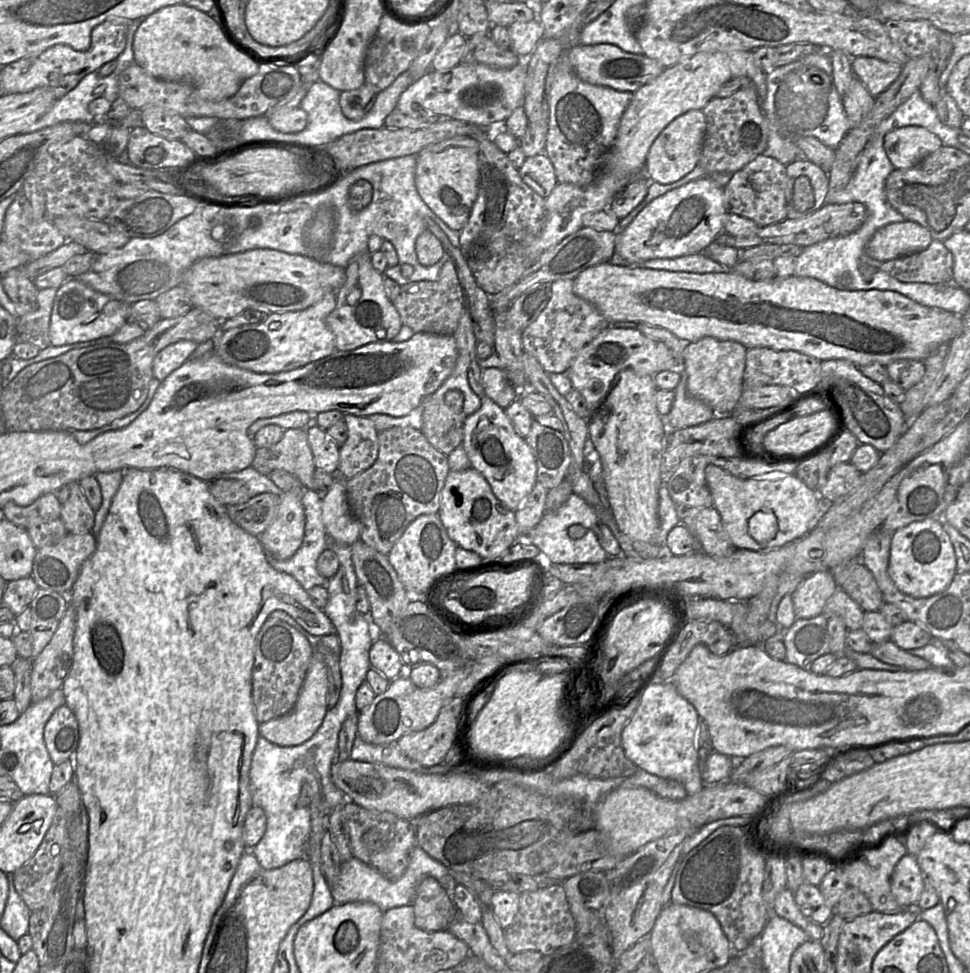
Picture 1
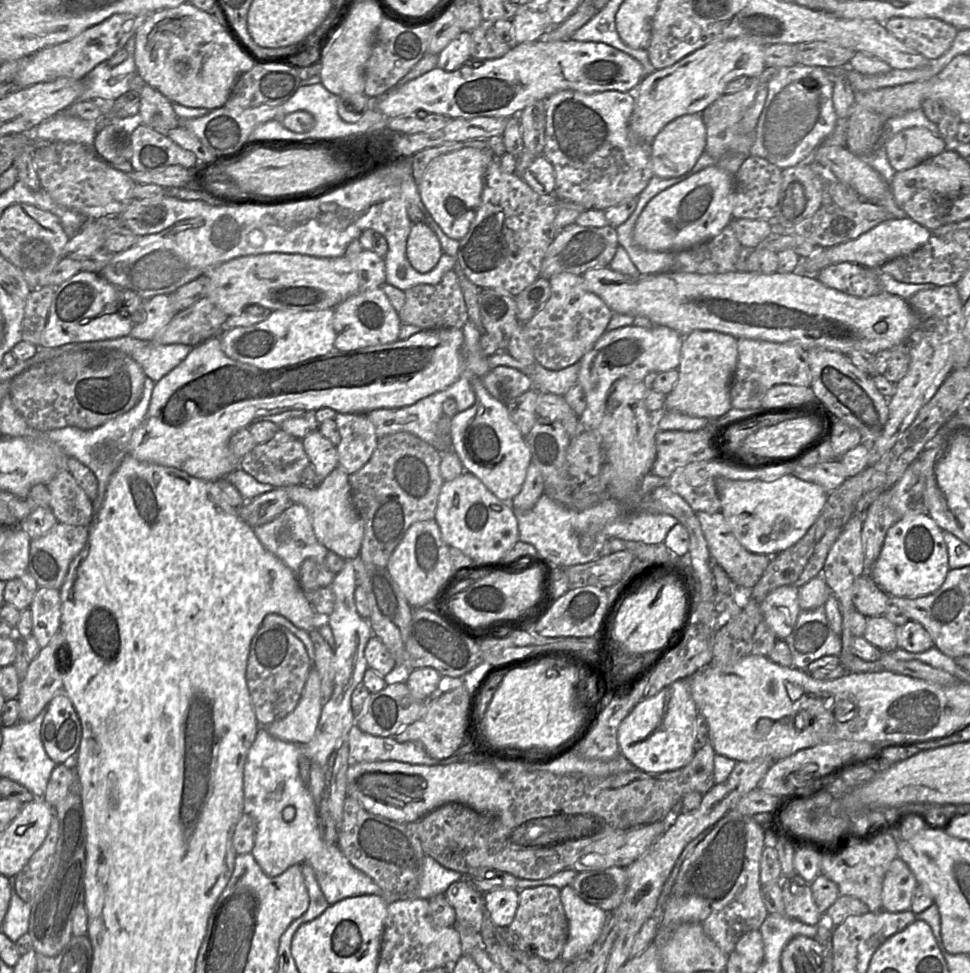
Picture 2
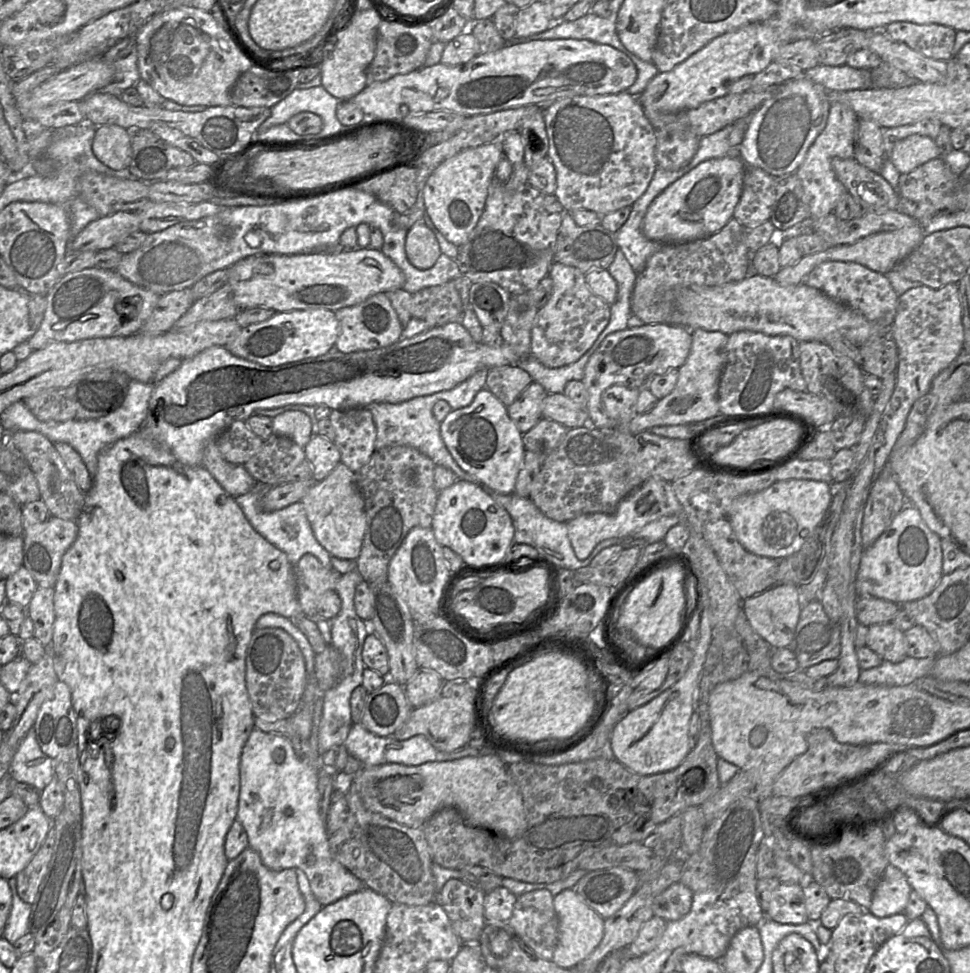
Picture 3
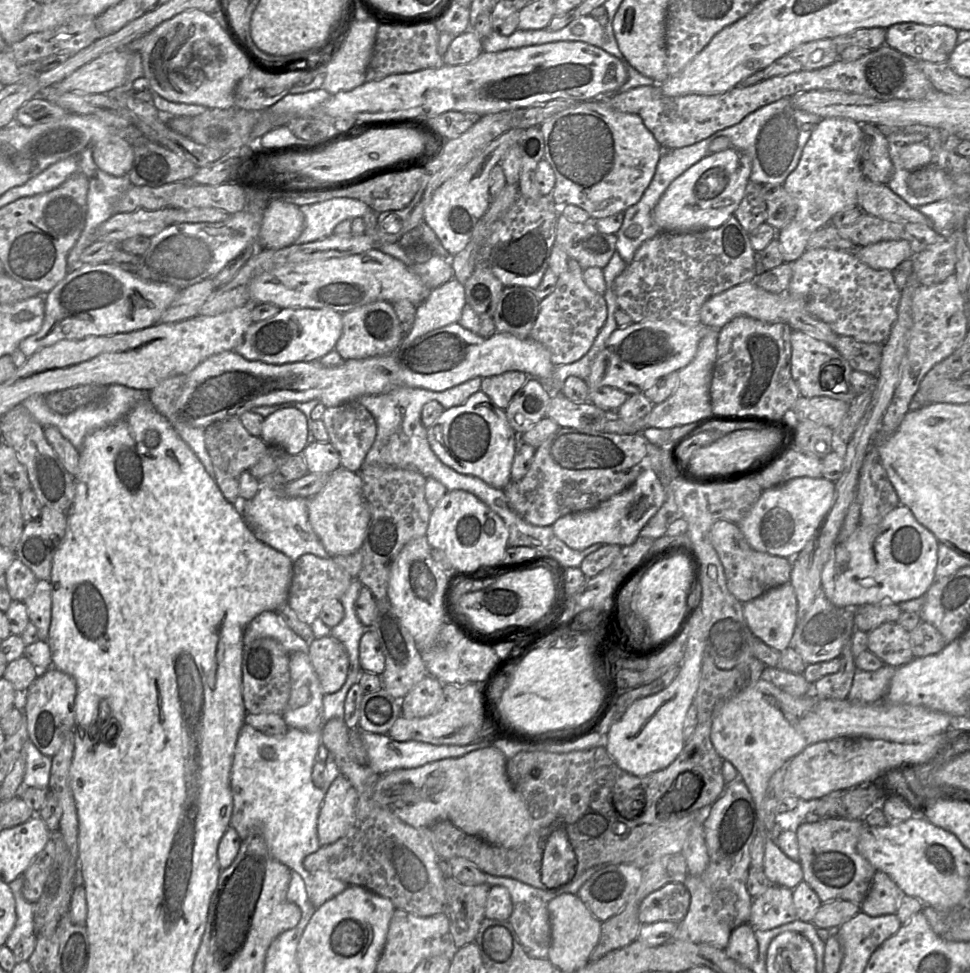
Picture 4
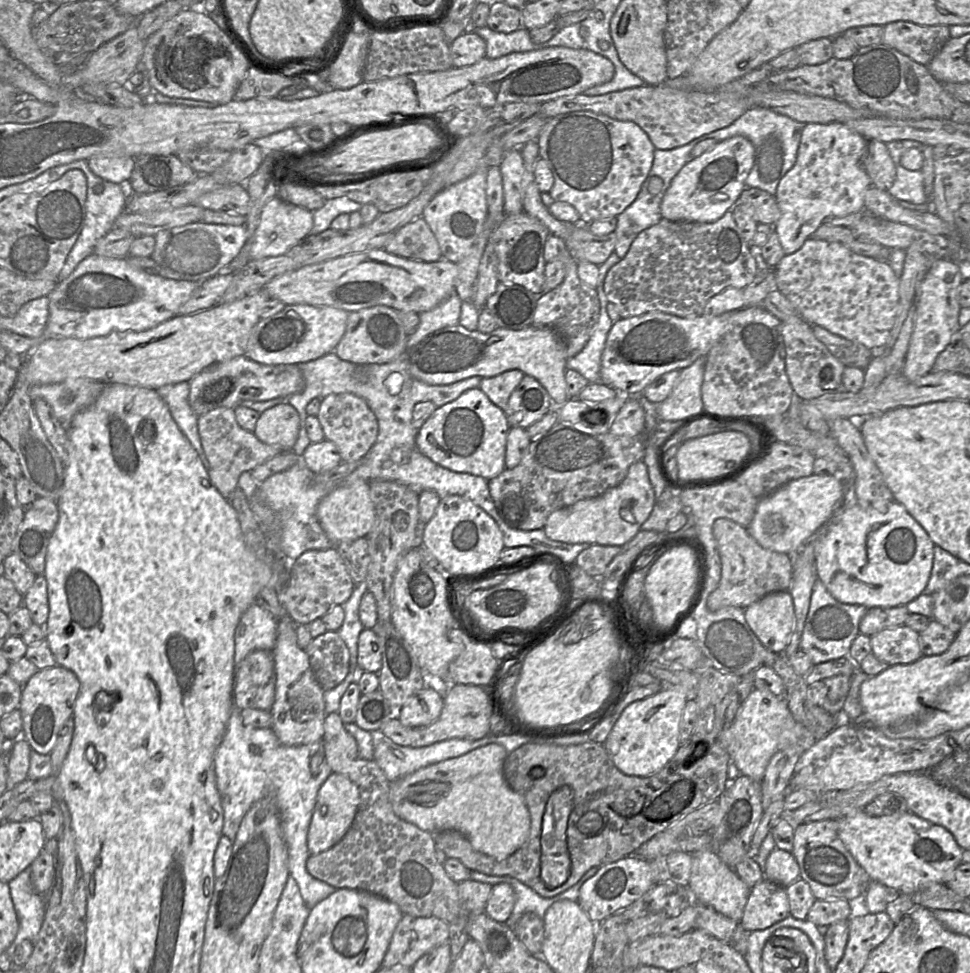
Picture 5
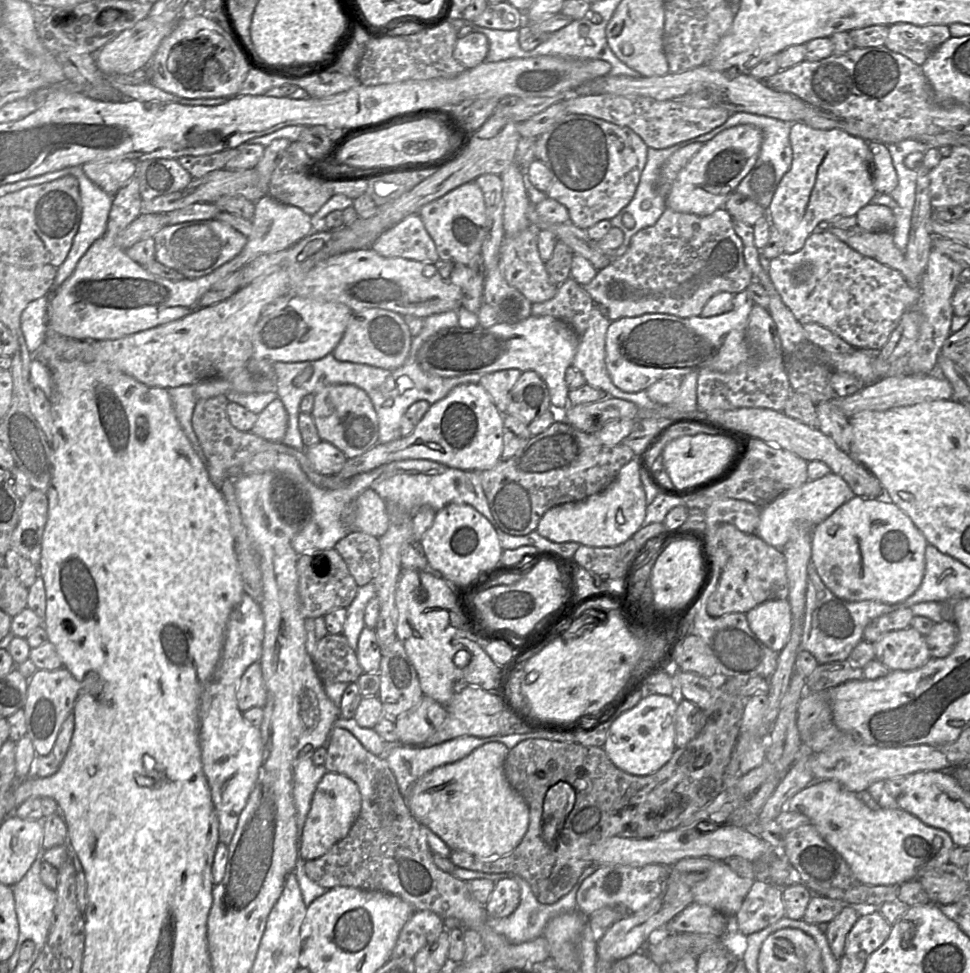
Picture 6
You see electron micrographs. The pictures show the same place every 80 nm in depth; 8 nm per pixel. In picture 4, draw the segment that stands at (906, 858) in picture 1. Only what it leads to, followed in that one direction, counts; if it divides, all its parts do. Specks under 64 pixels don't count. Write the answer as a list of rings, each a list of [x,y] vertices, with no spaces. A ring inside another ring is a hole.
[[[876,871],[870,890],[860,905],[861,911],[872,917],[895,914],[903,895],[886,873]]]

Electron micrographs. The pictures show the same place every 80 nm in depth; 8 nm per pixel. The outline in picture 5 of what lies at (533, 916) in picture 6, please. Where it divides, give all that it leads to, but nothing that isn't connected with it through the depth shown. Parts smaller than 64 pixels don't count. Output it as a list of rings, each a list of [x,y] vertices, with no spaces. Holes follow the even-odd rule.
[[[599,867],[590,868],[575,885],[551,898],[541,897],[530,887],[510,876],[493,876],[478,871],[471,871],[470,879],[488,883],[492,886],[499,883],[507,883],[513,888],[515,892],[515,904],[511,916],[506,921],[506,924],[513,930],[514,924],[524,913],[532,912],[544,919],[546,911],[555,902],[565,899],[577,902],[580,887],[586,880],[592,877],[598,869]]]

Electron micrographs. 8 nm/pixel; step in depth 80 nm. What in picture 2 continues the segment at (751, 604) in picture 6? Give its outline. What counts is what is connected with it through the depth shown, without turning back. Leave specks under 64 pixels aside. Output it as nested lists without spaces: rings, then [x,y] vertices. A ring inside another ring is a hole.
[[[721,511],[716,513],[698,512],[696,515],[713,562],[723,568],[739,590],[752,589],[769,565],[771,557],[763,554],[754,554],[744,548],[733,534]]]

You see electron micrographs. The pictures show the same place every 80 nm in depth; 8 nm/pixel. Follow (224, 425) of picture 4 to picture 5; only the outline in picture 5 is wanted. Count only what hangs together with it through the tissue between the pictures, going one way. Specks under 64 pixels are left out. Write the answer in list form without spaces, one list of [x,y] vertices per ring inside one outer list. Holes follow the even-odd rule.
[[[217,408],[197,419],[198,432],[202,447],[209,461],[208,474],[219,493],[230,502],[232,494],[238,487],[242,473],[252,471],[274,456],[284,453],[276,446],[262,443],[253,432],[243,429],[237,422],[232,408]]]

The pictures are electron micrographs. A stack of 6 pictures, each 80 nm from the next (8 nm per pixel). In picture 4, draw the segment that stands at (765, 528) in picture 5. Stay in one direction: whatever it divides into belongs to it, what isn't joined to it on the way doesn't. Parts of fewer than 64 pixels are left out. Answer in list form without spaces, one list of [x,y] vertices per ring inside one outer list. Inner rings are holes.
[[[799,477],[762,492],[738,524],[749,545],[759,552],[794,558],[814,536],[835,498],[835,483],[823,477]]]

